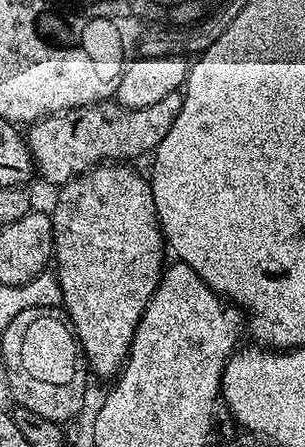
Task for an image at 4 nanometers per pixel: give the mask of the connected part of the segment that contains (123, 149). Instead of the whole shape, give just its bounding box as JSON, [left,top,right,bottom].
[26,91,183,185]

